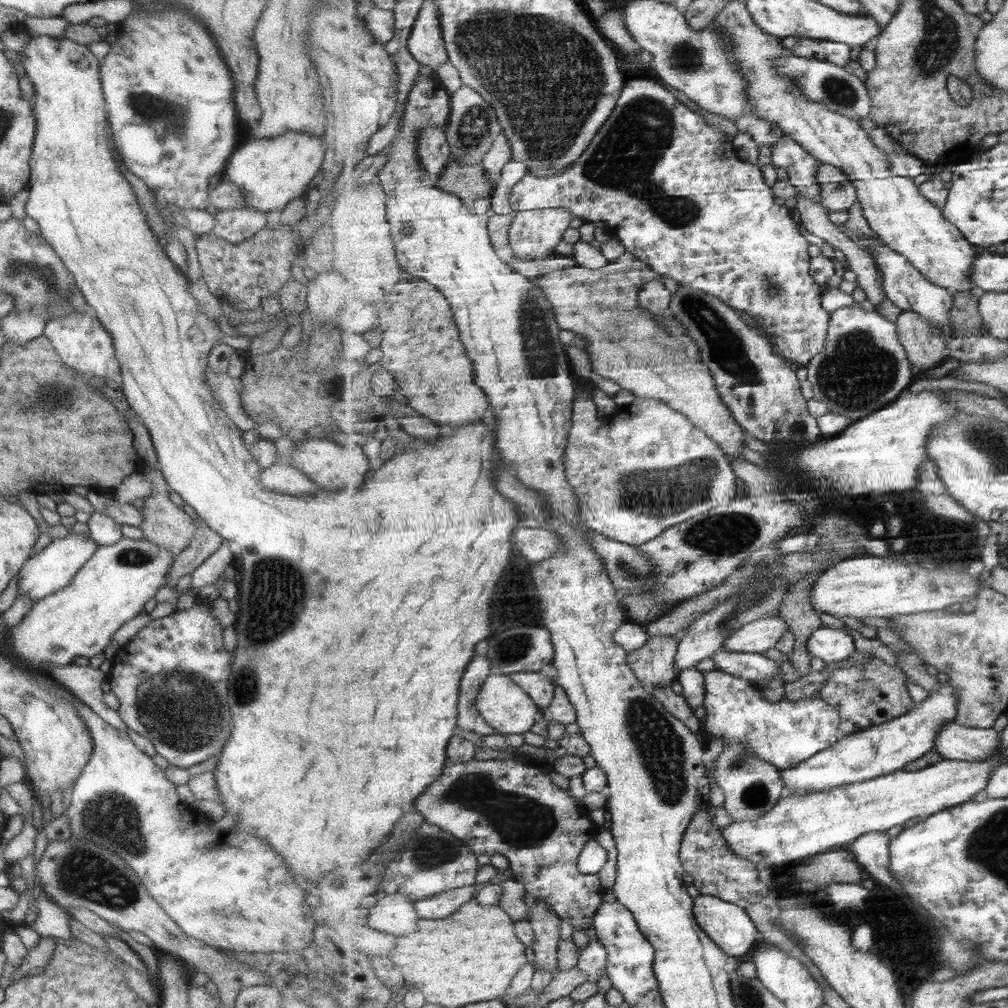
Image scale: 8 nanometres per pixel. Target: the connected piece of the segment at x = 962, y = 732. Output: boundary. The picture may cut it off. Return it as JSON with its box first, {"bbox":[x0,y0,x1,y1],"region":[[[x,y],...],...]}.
{"bbox":[935,720,1001,761],"region":[[[956,720],[947,722],[945,726],[938,732],[936,736],[937,744],[935,751],[943,755],[944,760],[953,761],[987,761],[995,760],[995,756],[999,754],[999,744],[1001,744],[1000,732],[991,728],[967,727],[959,724]]]}

